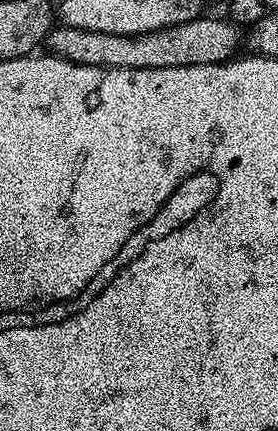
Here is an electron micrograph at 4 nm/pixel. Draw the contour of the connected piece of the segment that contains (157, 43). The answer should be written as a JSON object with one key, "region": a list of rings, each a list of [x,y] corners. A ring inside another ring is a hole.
{"region":[[[199,16],[184,24],[176,24],[163,30],[137,34],[136,36],[116,36],[112,32],[88,32],[80,28],[58,24],[47,34],[45,45],[48,47],[49,53],[69,62],[85,66],[104,66],[111,70],[119,70],[120,68],[188,68],[200,64],[220,64],[231,61],[239,53],[238,42],[240,46],[244,38],[243,31],[225,17],[222,17],[223,19],[206,17]]]}

